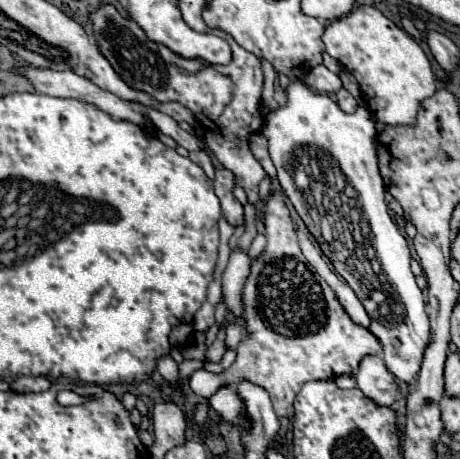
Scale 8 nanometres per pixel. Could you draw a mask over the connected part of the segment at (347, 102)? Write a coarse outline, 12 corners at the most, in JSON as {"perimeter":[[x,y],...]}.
{"perimeter":[[344,88],[336,94],[336,102],[344,112],[354,112],[358,102]]}

